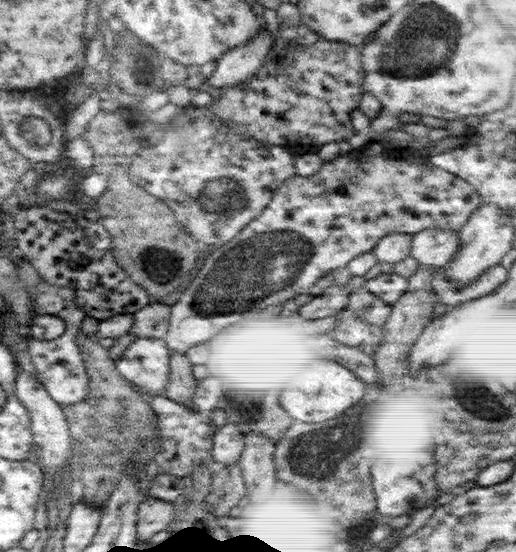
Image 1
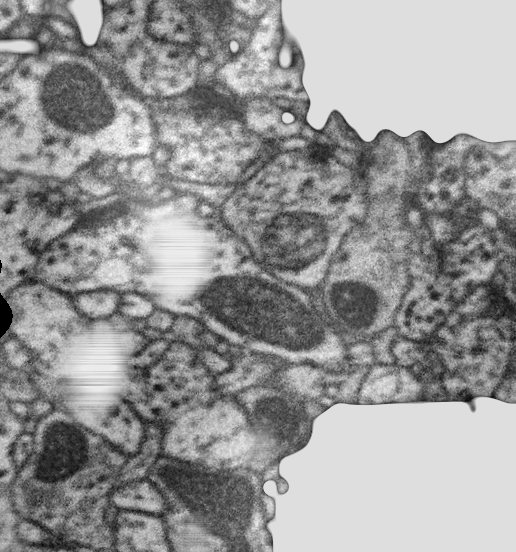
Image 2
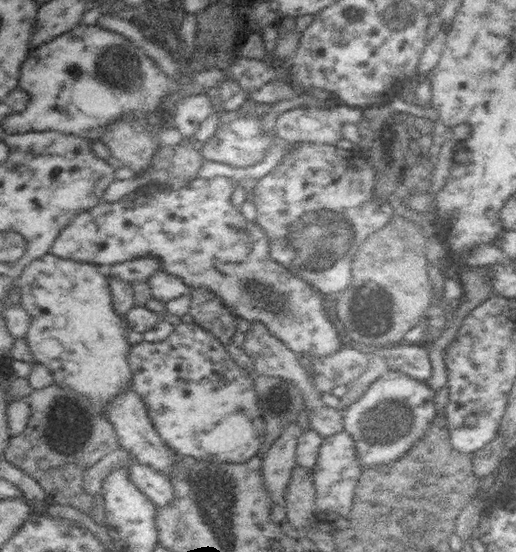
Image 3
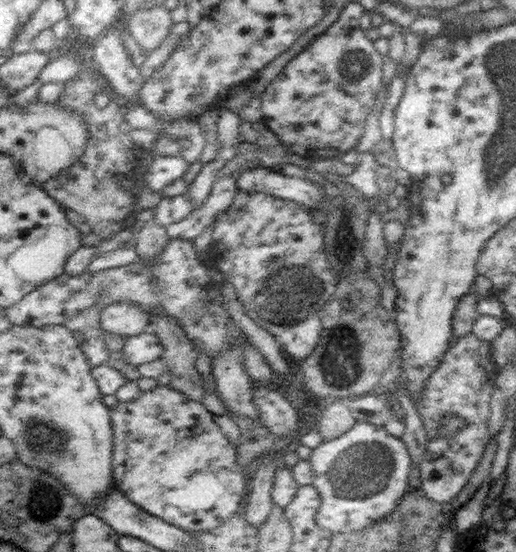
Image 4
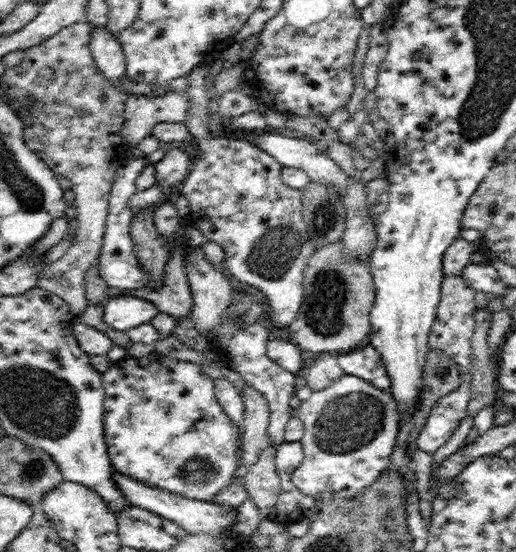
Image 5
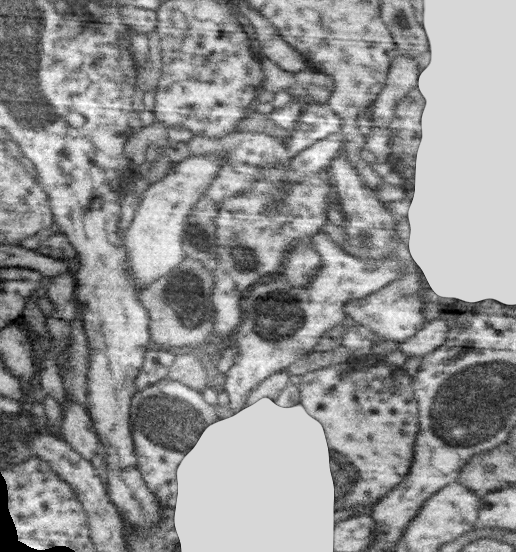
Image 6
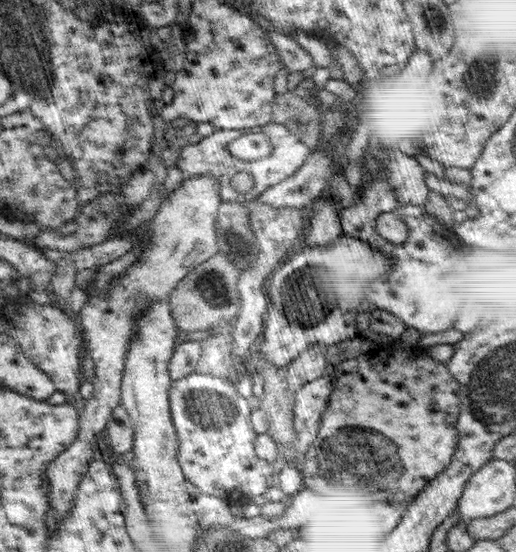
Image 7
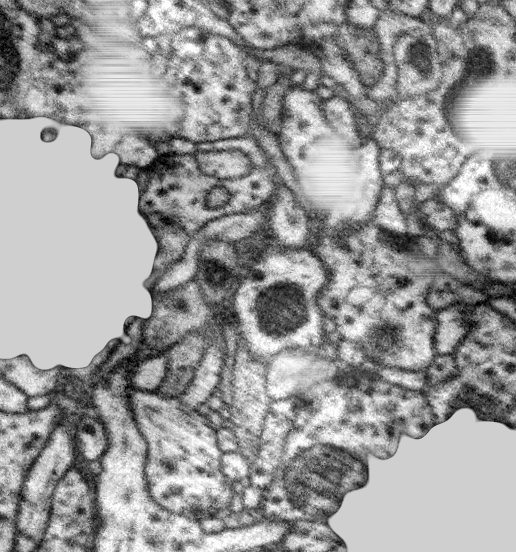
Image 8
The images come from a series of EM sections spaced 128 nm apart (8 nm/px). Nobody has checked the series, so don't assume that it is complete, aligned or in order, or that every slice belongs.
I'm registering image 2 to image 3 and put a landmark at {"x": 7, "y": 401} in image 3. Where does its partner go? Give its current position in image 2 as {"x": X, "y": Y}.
{"x": 3, "y": 442}

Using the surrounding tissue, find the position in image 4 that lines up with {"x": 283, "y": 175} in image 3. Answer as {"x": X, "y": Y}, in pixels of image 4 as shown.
{"x": 246, "y": 229}

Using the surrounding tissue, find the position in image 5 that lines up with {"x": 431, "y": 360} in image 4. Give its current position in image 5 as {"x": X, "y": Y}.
{"x": 417, "y": 311}

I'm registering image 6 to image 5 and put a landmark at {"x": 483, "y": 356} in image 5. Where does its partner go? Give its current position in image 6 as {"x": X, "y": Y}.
{"x": 32, "y": 356}

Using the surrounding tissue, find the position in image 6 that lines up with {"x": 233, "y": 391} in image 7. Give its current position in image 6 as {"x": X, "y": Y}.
{"x": 200, "y": 404}

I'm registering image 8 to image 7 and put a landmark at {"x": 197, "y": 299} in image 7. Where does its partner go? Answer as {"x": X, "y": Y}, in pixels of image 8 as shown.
{"x": 168, "y": 311}

